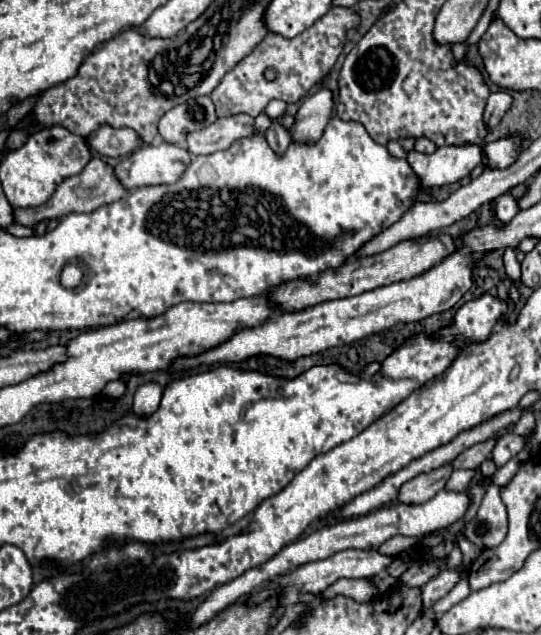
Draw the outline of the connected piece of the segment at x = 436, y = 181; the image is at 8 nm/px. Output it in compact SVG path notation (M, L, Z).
M478 144L440 146L432 154L410 150L406 158L428 188L440 188L468 176L482 162L482 148Z

